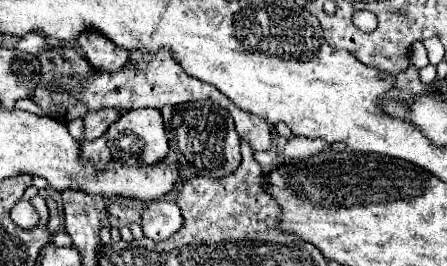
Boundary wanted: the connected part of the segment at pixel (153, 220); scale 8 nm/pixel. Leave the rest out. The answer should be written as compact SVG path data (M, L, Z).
M152 200L142 212L144 236L154 242L170 238L182 224L180 208L172 200Z

